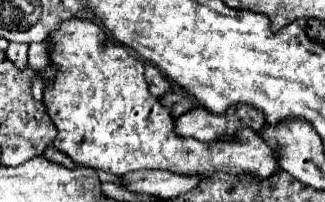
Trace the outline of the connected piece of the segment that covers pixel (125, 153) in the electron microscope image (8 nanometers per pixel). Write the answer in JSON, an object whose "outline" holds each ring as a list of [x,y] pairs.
{"outline":[[[76,18],[64,24],[60,32],[52,34],[54,44],[50,52],[50,60],[58,66],[56,80],[52,86],[44,90],[44,100],[48,106],[48,114],[58,128],[58,136],[54,140],[54,148],[70,156],[78,166],[90,166],[96,170],[112,172],[124,176],[132,170],[156,168],[170,170],[176,174],[242,174],[250,172],[258,178],[268,178],[276,168],[276,160],[272,156],[272,148],[258,136],[252,128],[242,128],[234,140],[230,142],[210,142],[202,144],[192,138],[180,138],[174,132],[174,118],[170,112],[154,98],[144,80],[144,62],[140,56],[132,56],[122,44],[118,44],[110,34],[104,32],[98,24],[86,18]]]}

